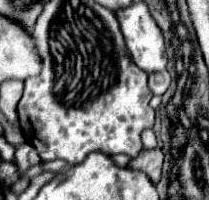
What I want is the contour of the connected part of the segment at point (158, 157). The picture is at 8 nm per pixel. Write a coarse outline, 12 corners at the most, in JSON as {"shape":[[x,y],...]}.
{"shape":[[161,147],[143,149],[129,163],[147,173],[153,183],[161,177]]}

